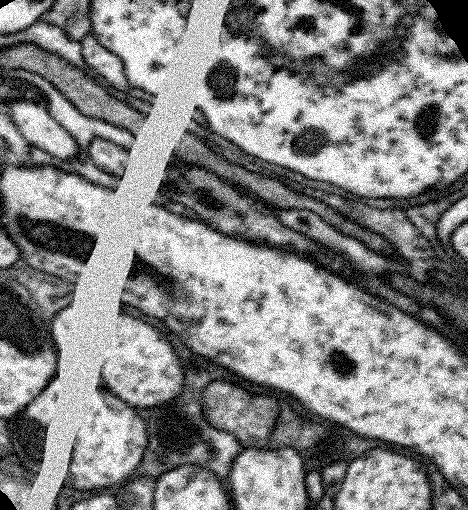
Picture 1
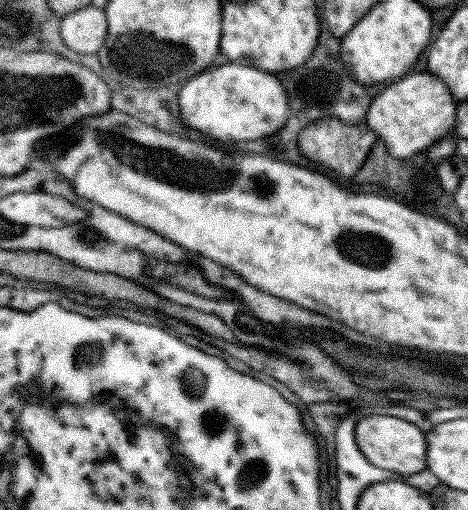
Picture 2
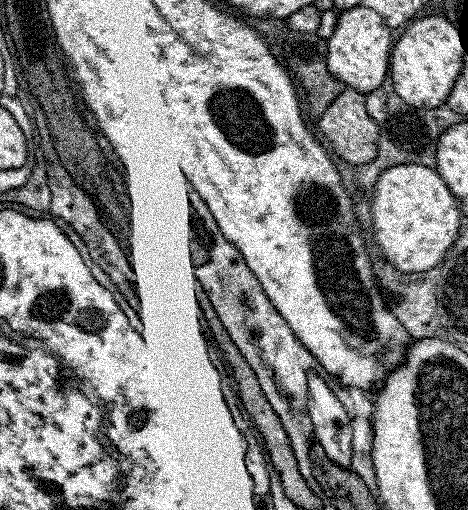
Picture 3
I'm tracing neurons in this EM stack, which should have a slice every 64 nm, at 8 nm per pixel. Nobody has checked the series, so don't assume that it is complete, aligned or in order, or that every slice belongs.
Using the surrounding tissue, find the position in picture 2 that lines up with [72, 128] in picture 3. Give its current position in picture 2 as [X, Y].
[388, 367]

